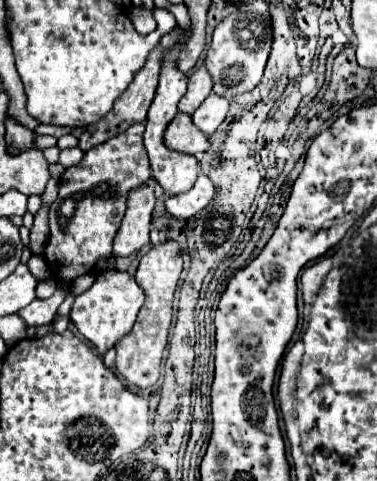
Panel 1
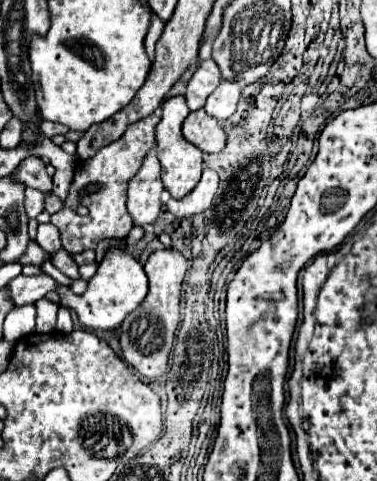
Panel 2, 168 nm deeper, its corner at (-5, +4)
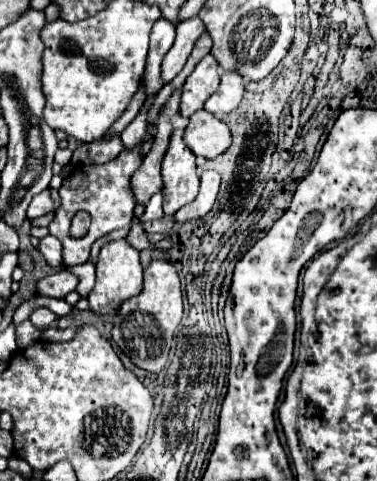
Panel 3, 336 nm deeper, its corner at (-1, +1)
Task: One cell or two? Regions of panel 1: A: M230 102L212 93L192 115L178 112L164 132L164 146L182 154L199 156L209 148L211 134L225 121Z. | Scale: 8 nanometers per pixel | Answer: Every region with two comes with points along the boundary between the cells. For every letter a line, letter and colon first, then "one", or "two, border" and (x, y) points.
A: two, border (191, 115), (192, 123), (208, 138)

